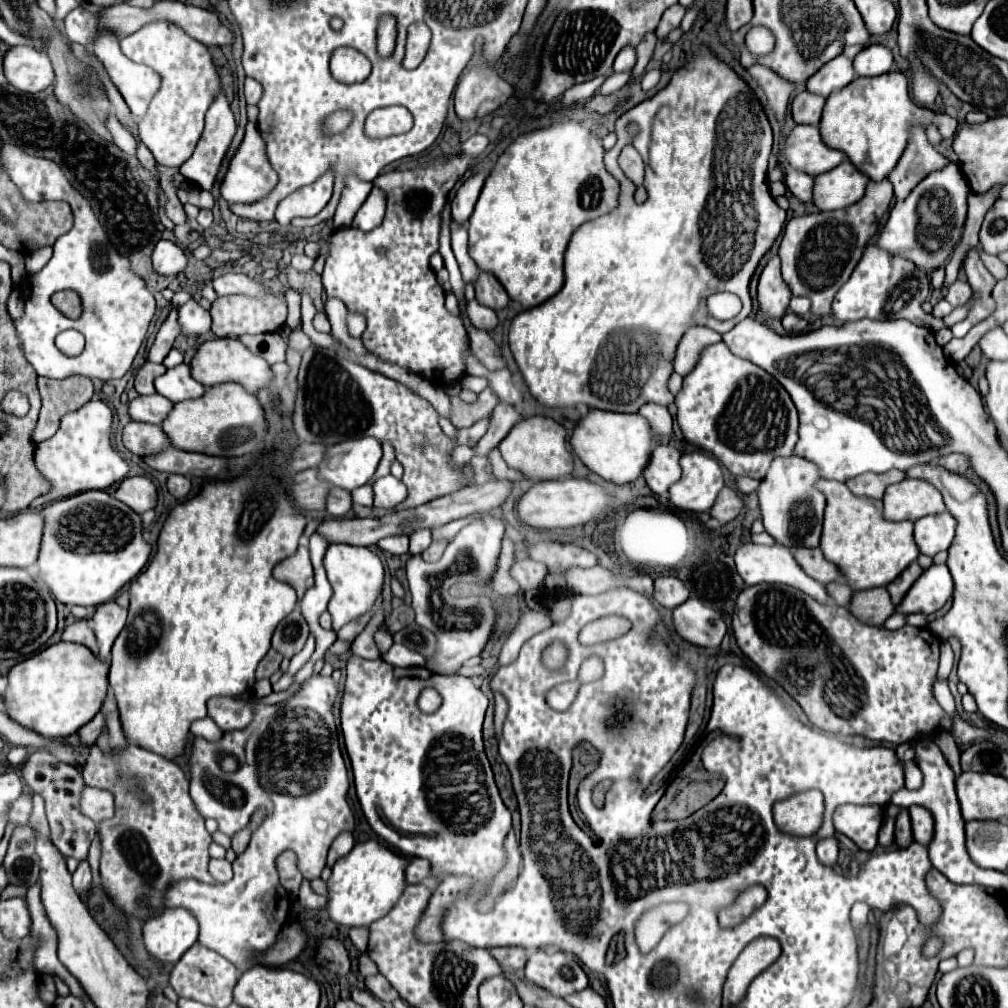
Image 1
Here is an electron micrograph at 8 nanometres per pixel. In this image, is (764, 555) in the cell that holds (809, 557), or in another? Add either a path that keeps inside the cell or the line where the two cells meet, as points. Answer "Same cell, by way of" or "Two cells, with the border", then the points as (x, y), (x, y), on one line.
Two cells, with the border (790, 548), (793, 558), (799, 563), (805, 574), (825, 585)

